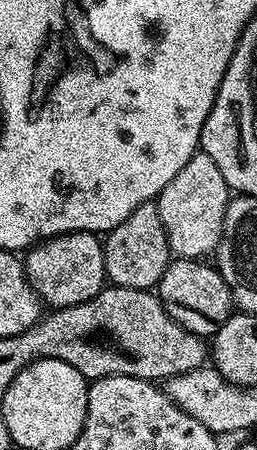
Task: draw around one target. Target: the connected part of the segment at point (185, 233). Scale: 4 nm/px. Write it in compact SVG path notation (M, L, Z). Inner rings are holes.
M196 151L189 163L185 163L185 167L181 167L181 171L177 171L173 179L169 179L157 198L161 223L165 225L165 235L176 258L203 259L214 254L221 239L228 200L225 175L221 175L217 163L213 163L209 155Z

